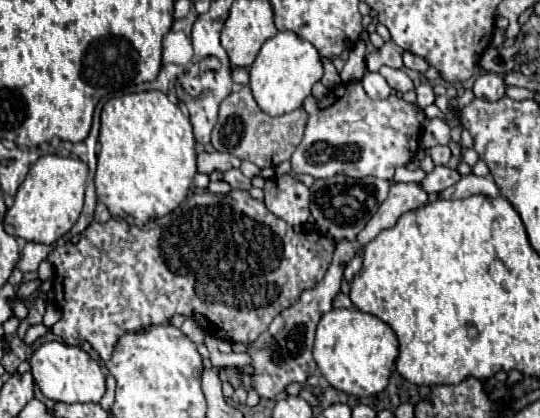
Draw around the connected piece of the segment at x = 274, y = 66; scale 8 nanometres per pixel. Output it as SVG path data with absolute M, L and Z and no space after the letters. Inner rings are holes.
M279 31L275 37L267 39L257 59L249 67L249 87L253 91L253 97L261 111L265 111L271 117L299 109L303 99L311 95L311 87L321 77L323 65L317 49L309 41L299 39L293 31Z

